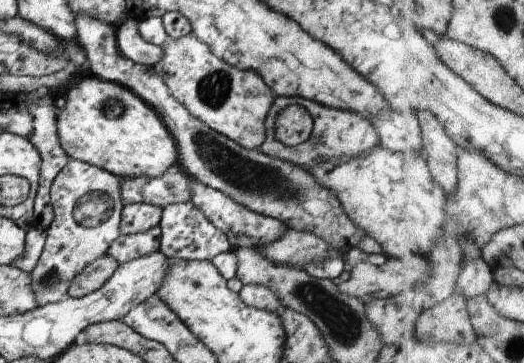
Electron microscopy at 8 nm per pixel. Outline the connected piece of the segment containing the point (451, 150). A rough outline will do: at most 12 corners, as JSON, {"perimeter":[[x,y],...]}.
{"perimeter":[[436,113],[418,115],[432,173],[446,191],[460,185],[456,143]]}

